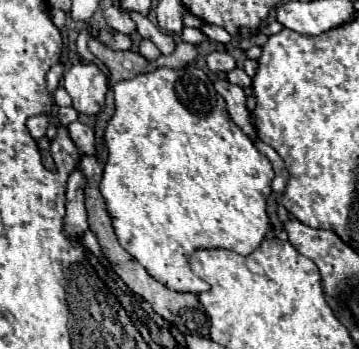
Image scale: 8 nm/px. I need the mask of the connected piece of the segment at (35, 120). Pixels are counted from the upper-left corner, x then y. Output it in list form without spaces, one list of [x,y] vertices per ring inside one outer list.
[[[35,115],[35,117],[31,117],[27,121],[27,129],[29,129],[29,133],[31,133],[31,137],[35,141],[39,141],[41,137],[45,137],[47,127],[49,127],[49,117],[47,115]]]

